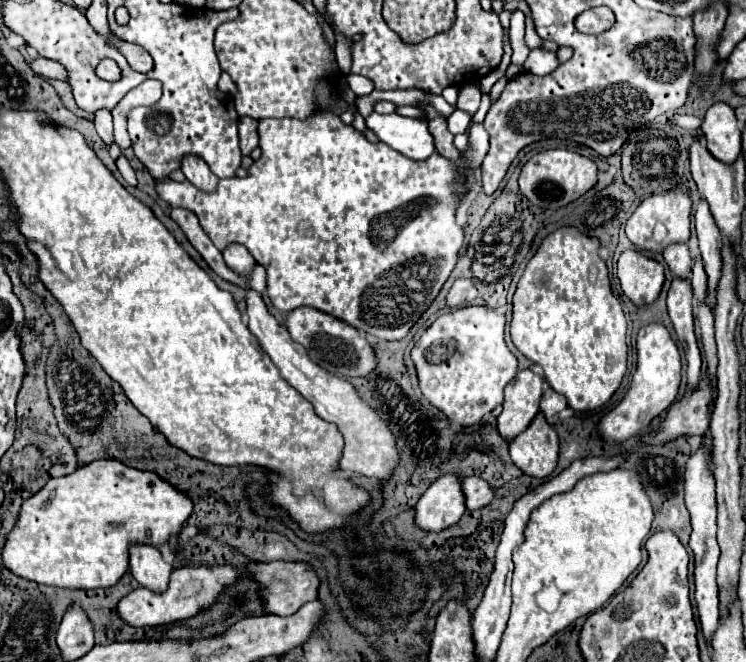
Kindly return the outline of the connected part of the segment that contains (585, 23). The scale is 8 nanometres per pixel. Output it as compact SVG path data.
M606 6L592 8L586 12L586 16L576 18L576 28L580 28L580 32L584 34L602 34L610 30L612 24L614 24L614 12L610 12L610 8Z

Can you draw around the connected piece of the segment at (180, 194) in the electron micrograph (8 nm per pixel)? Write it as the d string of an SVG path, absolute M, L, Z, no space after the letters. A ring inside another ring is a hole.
M316 112L314 116L308 116L306 120L298 118L266 118L260 120L258 124L258 134L260 134L260 148L262 156L250 166L246 178L234 178L234 180L220 180L218 190L212 194L200 192L194 188L188 180L186 182L174 182L166 180L156 186L158 194L162 200L166 200L174 208L186 208L192 210L204 232L210 236L214 246L218 250L224 250L230 242L240 242L248 248L248 252L254 256L258 264L266 268L268 274L268 296L272 304L282 310L294 310L298 306L312 306L322 312L328 312L350 326L364 330L366 334L372 334L380 340L402 340L408 330L414 326L414 322L422 316L422 312L432 304L432 300L438 296L442 284L450 276L452 268L456 266L458 252L464 242L464 226L456 224L456 212L462 202L462 196L454 190L460 182L458 178L458 164L450 158L444 158L442 154L434 154L422 162L416 160L406 160L400 152L394 152L388 144L384 142L368 142L362 132L358 132L354 126L344 124L336 114L332 112Z

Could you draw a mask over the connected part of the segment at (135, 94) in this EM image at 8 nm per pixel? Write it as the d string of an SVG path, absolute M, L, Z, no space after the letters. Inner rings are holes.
M146 80L134 90L130 90L112 110L114 116L114 140L120 148L130 146L130 136L128 136L128 112L136 106L154 106L162 96L162 84L158 80Z

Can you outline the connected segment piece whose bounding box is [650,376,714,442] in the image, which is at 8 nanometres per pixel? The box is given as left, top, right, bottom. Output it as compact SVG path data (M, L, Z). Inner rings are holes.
M704 376L696 392L684 394L684 398L678 404L672 404L666 420L662 422L662 432L658 432L658 436L650 436L650 440L654 442L672 440L678 434L704 436L710 426L710 412L708 412L710 396L714 394L710 392L710 386L706 384Z

